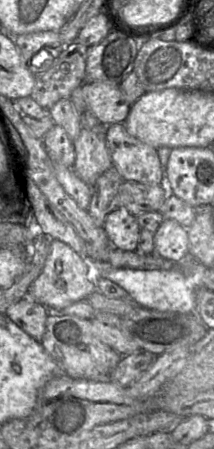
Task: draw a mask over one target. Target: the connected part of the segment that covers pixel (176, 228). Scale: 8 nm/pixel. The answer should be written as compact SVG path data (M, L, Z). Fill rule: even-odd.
M164 218L154 233L155 252L171 262L182 262L189 256L188 230L173 219Z

